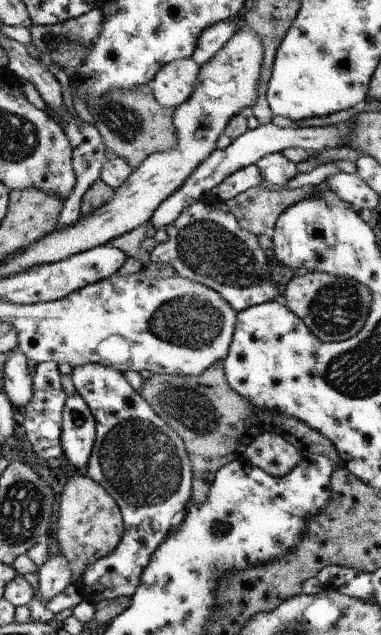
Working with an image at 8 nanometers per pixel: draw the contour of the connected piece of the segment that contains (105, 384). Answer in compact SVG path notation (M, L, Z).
M85 364L75 366L70 375L79 395L86 401L96 419L96 445L88 461L87 476L99 482L120 506L124 514L124 536L115 551L87 567L83 577L77 581L77 589L83 600L96 604L98 601L115 600L118 597L132 597L140 585L144 569L151 557L173 529L178 517L191 502L192 497L192 460L189 457L184 438L180 436L149 405L141 393L135 391L124 374L111 366Z

